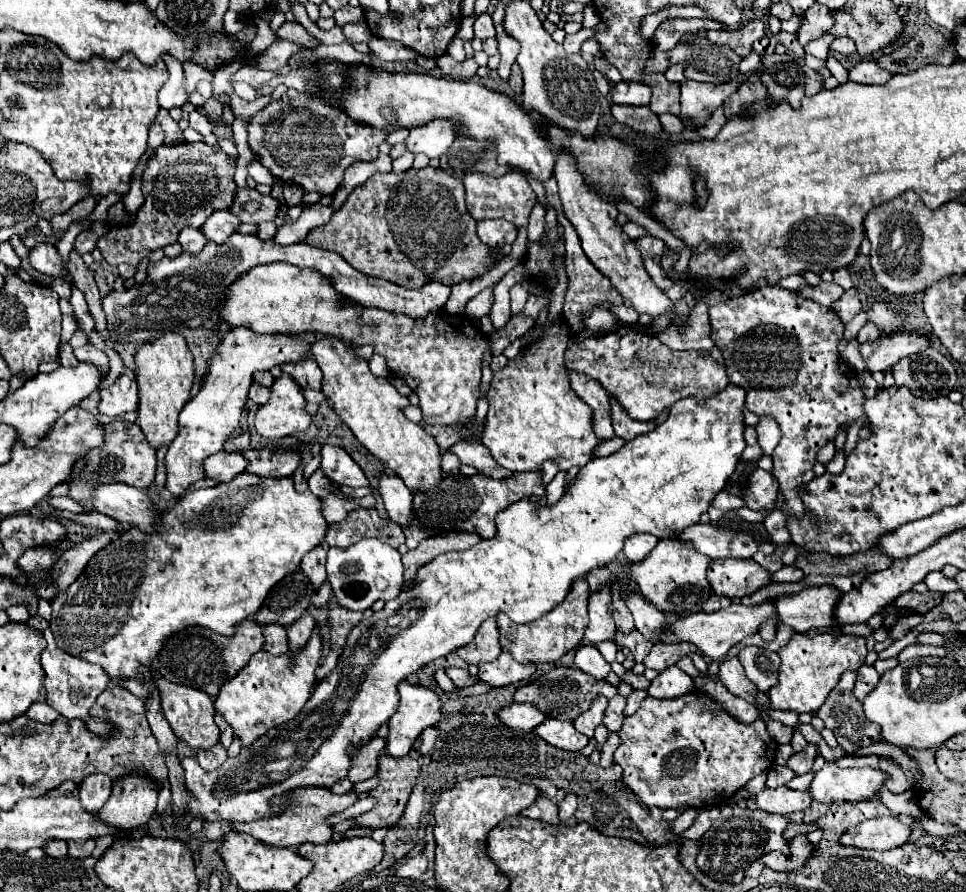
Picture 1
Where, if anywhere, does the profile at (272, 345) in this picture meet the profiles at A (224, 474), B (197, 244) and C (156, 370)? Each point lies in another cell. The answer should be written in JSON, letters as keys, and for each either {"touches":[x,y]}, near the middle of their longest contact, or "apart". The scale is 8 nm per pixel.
{"A":{"touches":[206,458]},"B":"apart","C":{"touches":[178,421]}}

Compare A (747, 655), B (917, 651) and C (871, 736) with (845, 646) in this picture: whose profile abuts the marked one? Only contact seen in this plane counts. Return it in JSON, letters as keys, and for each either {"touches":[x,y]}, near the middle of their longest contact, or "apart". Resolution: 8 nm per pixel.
{"A":{"touches":[778,672]},"B":"apart","C":{"touches":[834,686]}}

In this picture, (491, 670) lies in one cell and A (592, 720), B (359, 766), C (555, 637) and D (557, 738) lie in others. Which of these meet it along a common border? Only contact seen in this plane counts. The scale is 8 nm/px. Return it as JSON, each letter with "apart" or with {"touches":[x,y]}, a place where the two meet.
{"A":"apart","B":"apart","C":{"touches":[516,659]},"D":"apart"}

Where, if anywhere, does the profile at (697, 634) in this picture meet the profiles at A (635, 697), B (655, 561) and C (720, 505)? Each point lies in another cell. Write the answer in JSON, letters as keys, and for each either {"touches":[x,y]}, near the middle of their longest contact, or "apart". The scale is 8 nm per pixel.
{"A":"apart","B":{"touches":[687,615]},"C":"apart"}

